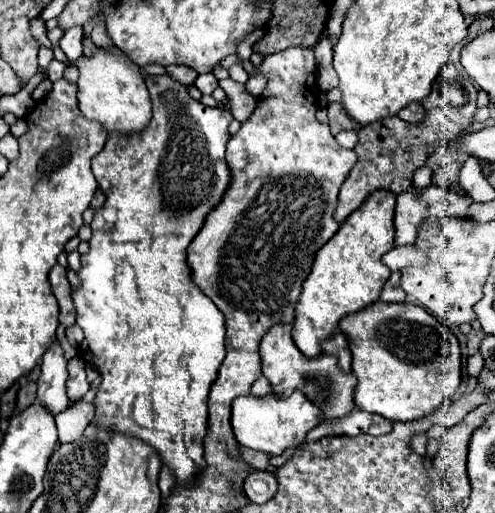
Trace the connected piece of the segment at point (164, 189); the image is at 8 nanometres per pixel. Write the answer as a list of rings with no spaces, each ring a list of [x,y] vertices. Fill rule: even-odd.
[[[149,75],[145,81],[147,81],[147,89],[149,89],[149,93],[151,93],[151,97],[153,97],[153,117],[151,117],[149,125],[145,127],[145,131],[139,131],[137,135],[109,135],[109,139],[107,139],[103,151],[97,153],[97,155],[93,157],[93,173],[95,173],[95,179],[97,179],[97,183],[99,183],[99,189],[105,193],[107,199],[105,199],[103,207],[95,211],[95,217],[93,217],[93,223],[91,223],[93,237],[89,239],[89,253],[87,253],[87,255],[81,255],[83,267],[81,267],[81,271],[77,273],[79,279],[81,279],[81,289],[75,289],[75,291],[73,291],[73,301],[75,301],[75,307],[77,307],[77,323],[79,323],[79,327],[85,331],[85,341],[81,343],[79,353],[81,353],[81,359],[83,359],[83,361],[95,365],[95,367],[99,369],[99,373],[101,373],[101,385],[99,385],[99,391],[97,391],[97,397],[95,397],[95,407],[97,407],[97,411],[95,411],[93,425],[103,427],[103,429],[113,429],[113,431],[119,431],[119,433],[125,433],[125,435],[143,439],[145,443],[149,443],[149,445],[153,445],[153,447],[157,449],[157,453],[159,453],[163,465],[169,465],[169,467],[171,467],[171,471],[175,473],[177,483],[193,483],[195,477],[197,477],[197,473],[205,467],[205,459],[203,459],[203,437],[205,437],[205,431],[207,431],[207,395],[209,395],[209,387],[211,387],[211,383],[217,379],[217,371],[219,371],[219,367],[221,367],[221,363],[223,363],[223,359],[225,359],[225,317],[223,317],[223,313],[217,309],[217,305],[215,305],[215,303],[213,303],[213,301],[211,301],[211,299],[209,299],[209,297],[193,283],[191,271],[189,271],[189,265],[185,263],[185,259],[187,259],[187,245],[193,241],[193,237],[197,235],[197,231],[203,227],[205,215],[221,201],[225,189],[229,187],[231,173],[229,173],[229,167],[227,167],[227,163],[225,163],[225,141],[229,141],[227,127],[229,127],[229,123],[231,123],[231,113],[229,113],[227,109],[221,109],[221,107],[213,107],[213,109],[211,109],[211,107],[205,107],[201,101],[195,101],[193,97],[189,97],[187,85],[183,85],[183,83],[175,81],[175,79],[171,79],[169,75]]]

